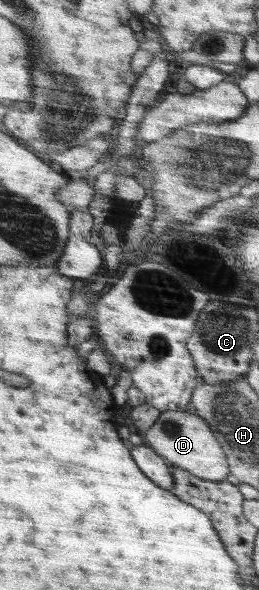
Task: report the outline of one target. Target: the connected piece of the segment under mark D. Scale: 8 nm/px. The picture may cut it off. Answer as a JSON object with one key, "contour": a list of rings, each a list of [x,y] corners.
{"contour":[[[193,409],[163,412],[158,422],[146,431],[145,442],[161,454],[173,467],[188,470],[192,475],[206,480],[227,481],[231,474],[229,457],[221,441],[206,418]]]}

